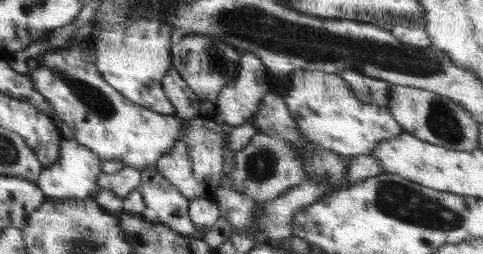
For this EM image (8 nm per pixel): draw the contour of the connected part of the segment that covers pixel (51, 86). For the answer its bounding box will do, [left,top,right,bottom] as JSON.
[27,41,188,171]

